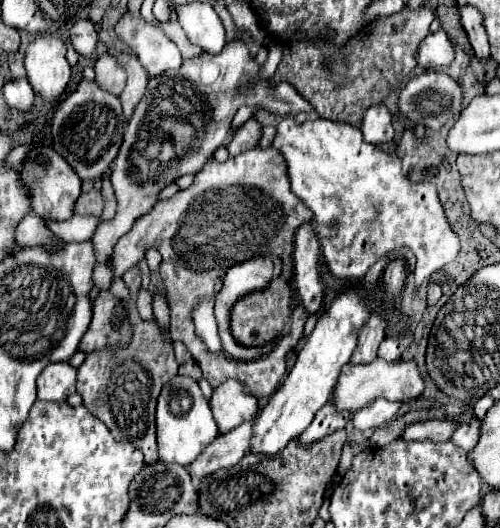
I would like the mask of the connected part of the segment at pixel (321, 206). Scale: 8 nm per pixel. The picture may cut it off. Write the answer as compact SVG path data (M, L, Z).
M283 119L273 147L279 149L289 165L291 189L305 201L313 211L313 223L323 225L329 221L337 223L337 235L333 239L321 239L323 257L329 271L339 279L361 281L369 267L377 263L385 253L401 247L409 247L417 257L415 267L415 291L445 265L455 261L461 253L461 239L453 231L451 223L445 217L445 209L439 201L437 187L433 183L415 183L401 167L397 153L385 153L377 145L371 145L363 139L359 129L351 125L341 125L341 121L317 119L309 125L295 125L293 119Z

